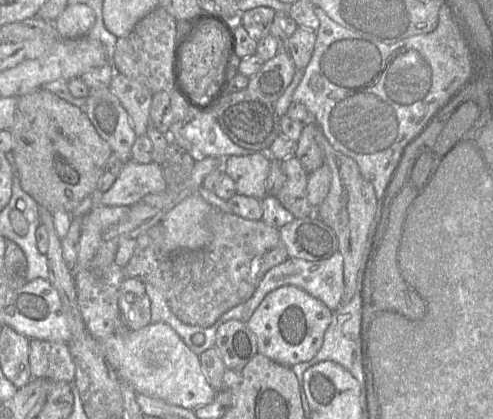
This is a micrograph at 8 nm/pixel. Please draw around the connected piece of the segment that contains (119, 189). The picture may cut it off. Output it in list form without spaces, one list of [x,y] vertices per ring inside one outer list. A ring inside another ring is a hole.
[[[130,158],[126,161],[113,185],[104,193],[98,193],[96,204],[104,206],[131,206],[148,194],[162,193],[167,189],[160,164],[141,164]]]

